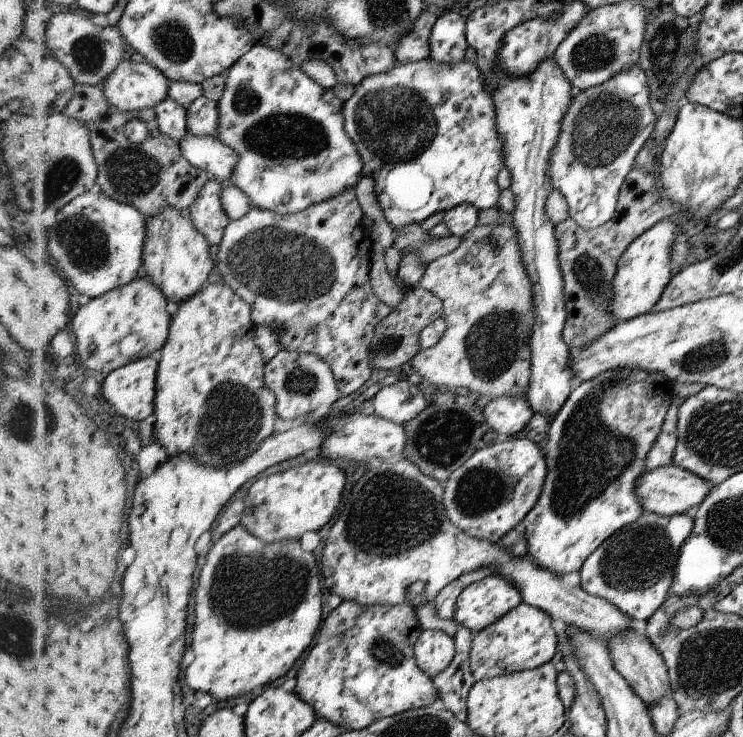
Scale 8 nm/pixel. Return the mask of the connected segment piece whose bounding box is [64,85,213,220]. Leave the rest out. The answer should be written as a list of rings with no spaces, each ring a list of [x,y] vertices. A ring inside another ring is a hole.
[[[77,85],[76,96],[64,112],[68,116],[84,121],[93,132],[93,150],[100,167],[99,189],[117,201],[136,205],[145,214],[146,220],[158,216],[159,213],[163,213],[171,207],[188,214],[202,196],[206,185],[213,179],[206,169],[198,168],[190,162],[189,157],[182,150],[181,142],[162,132],[157,121],[156,109],[126,112],[110,102],[104,86]],[[136,118],[146,122],[149,129],[148,138],[141,143],[134,143],[126,136],[126,124],[130,124]]]

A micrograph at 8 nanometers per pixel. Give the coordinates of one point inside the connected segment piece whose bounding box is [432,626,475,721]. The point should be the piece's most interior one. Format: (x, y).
(453, 685)

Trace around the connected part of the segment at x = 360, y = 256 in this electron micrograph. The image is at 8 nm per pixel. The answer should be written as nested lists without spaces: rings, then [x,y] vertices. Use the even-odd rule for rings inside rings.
[[[346,187],[341,194],[334,195],[332,199],[326,199],[322,203],[308,206],[304,211],[297,213],[282,214],[270,209],[263,209],[254,206],[244,218],[233,220],[228,226],[223,243],[218,253],[218,268],[221,272],[223,282],[228,283],[246,302],[252,302],[253,319],[259,327],[274,327],[282,331],[281,343],[284,349],[298,351],[299,353],[312,353],[319,356],[323,361],[330,364],[333,375],[337,379],[337,387],[341,391],[341,396],[348,396],[356,392],[370,376],[372,376],[373,354],[372,342],[376,337],[377,324],[389,313],[390,308],[385,307],[383,302],[376,297],[374,289],[370,286],[370,242],[366,240],[364,228],[360,224],[362,220],[361,204],[358,204],[357,193],[354,187]]]

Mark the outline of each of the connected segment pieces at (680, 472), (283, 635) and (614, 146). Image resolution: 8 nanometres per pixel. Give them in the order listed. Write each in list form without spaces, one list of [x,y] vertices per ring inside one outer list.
[[[670,464],[652,470],[646,470],[638,480],[636,496],[644,506],[644,512],[656,513],[664,516],[680,515],[690,511],[692,506],[700,506],[712,492],[712,485],[706,479],[696,476],[690,471]]]
[[[240,524],[225,534],[218,546],[213,546],[201,574],[200,586],[196,590],[198,604],[192,642],[198,658],[188,668],[188,684],[194,692],[202,690],[221,701],[232,700],[278,682],[310,648],[322,622],[320,568],[314,554],[304,552],[294,539],[266,542]]]
[[[638,65],[615,74],[605,83],[575,94],[569,111],[562,119],[561,136],[553,148],[549,175],[553,188],[564,195],[570,217],[586,230],[600,227],[613,218],[622,183],[635,166],[638,150],[645,146],[646,140],[650,138],[652,130],[656,127],[657,117],[650,107],[647,82],[648,78]]]

